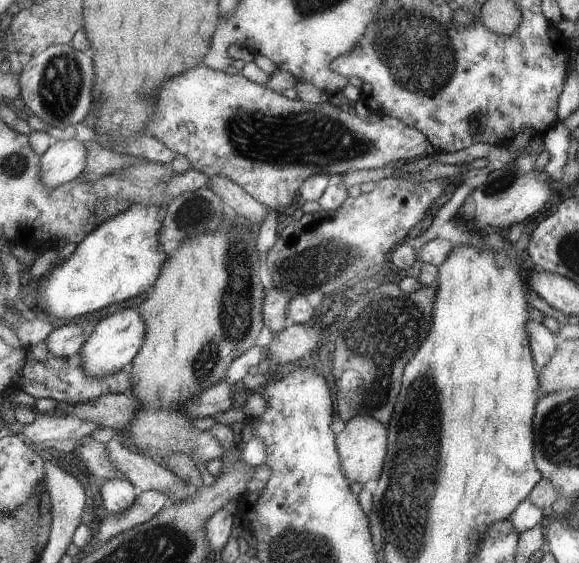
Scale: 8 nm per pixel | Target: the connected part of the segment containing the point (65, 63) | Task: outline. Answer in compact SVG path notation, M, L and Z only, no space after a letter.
M70 42L47 47L24 61L20 73L21 98L33 115L50 126L50 131L64 134L67 126L83 124L92 110L94 66L91 53L75 50Z

